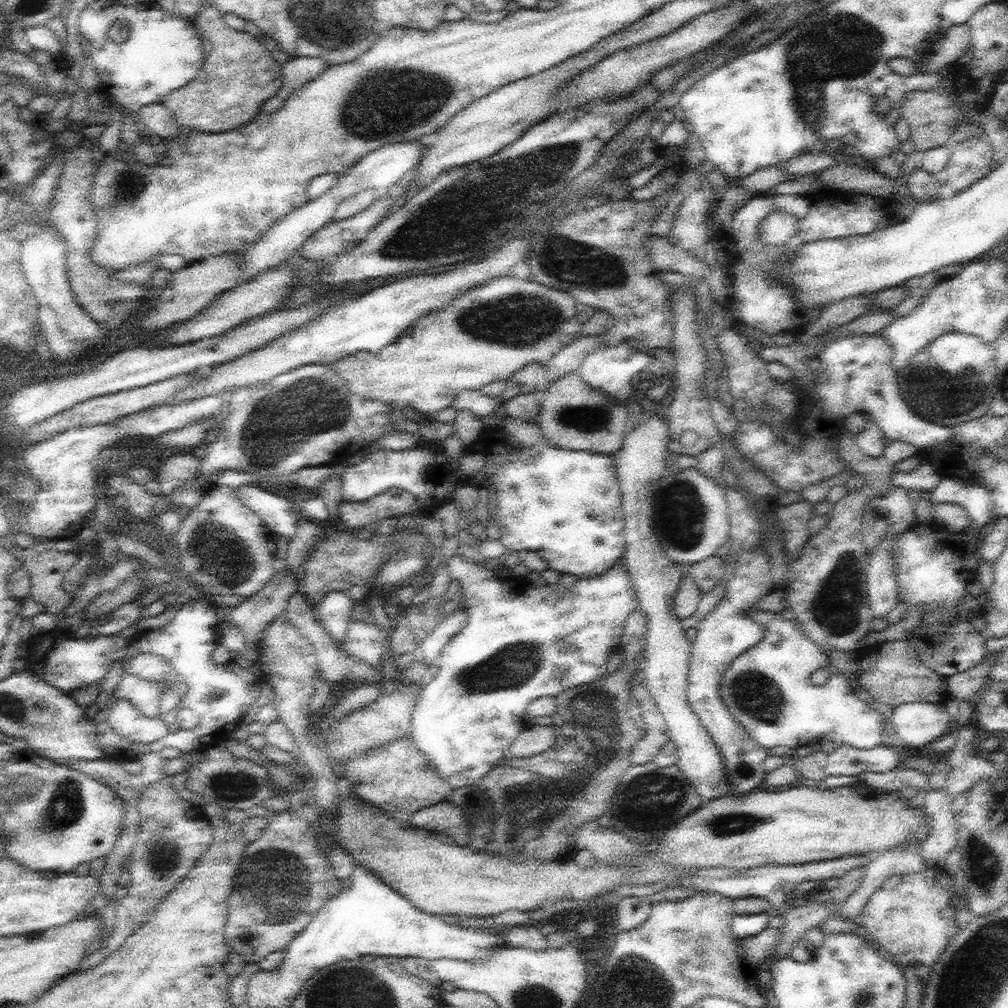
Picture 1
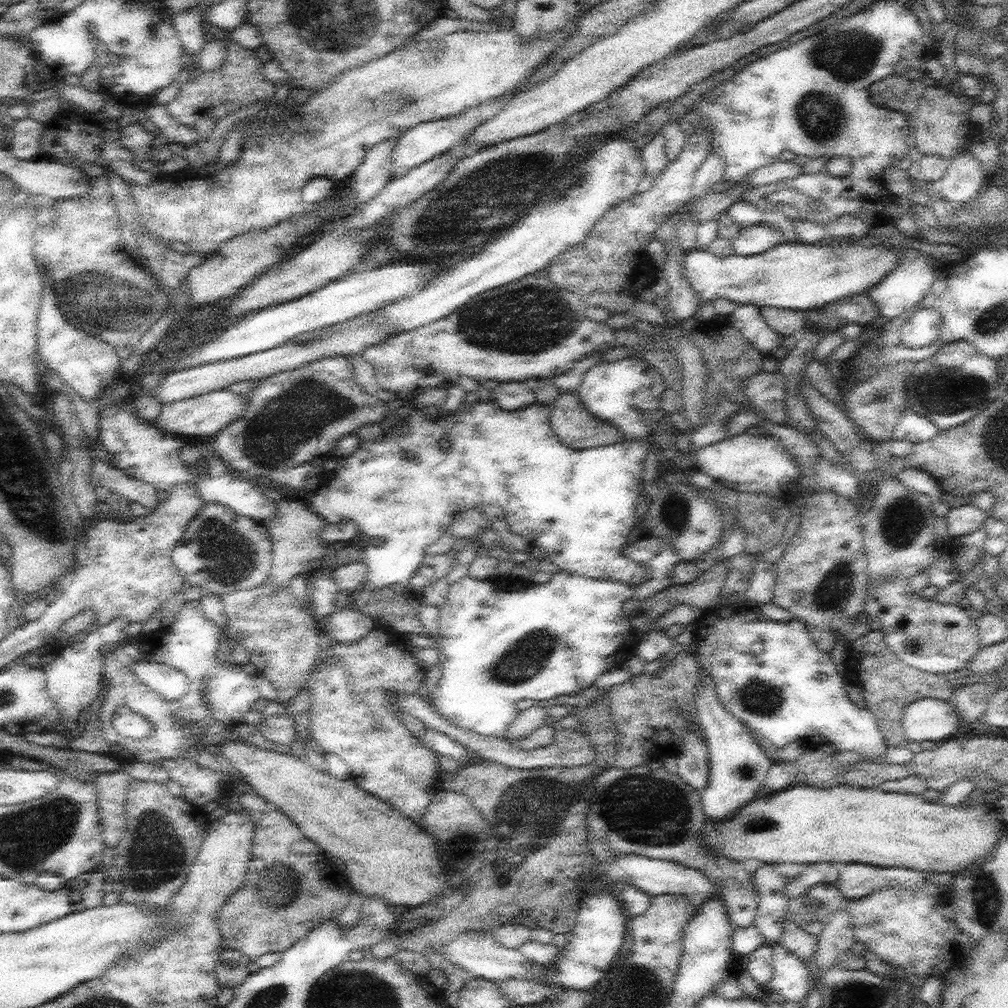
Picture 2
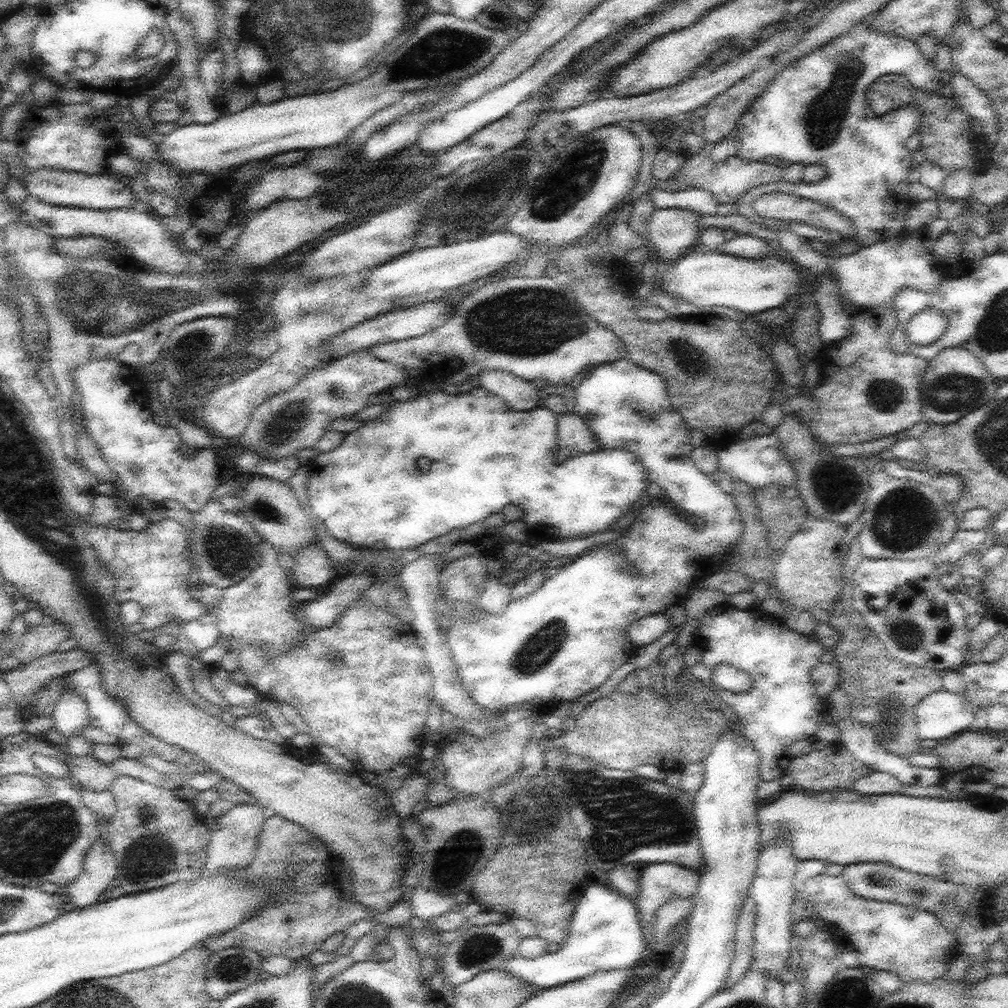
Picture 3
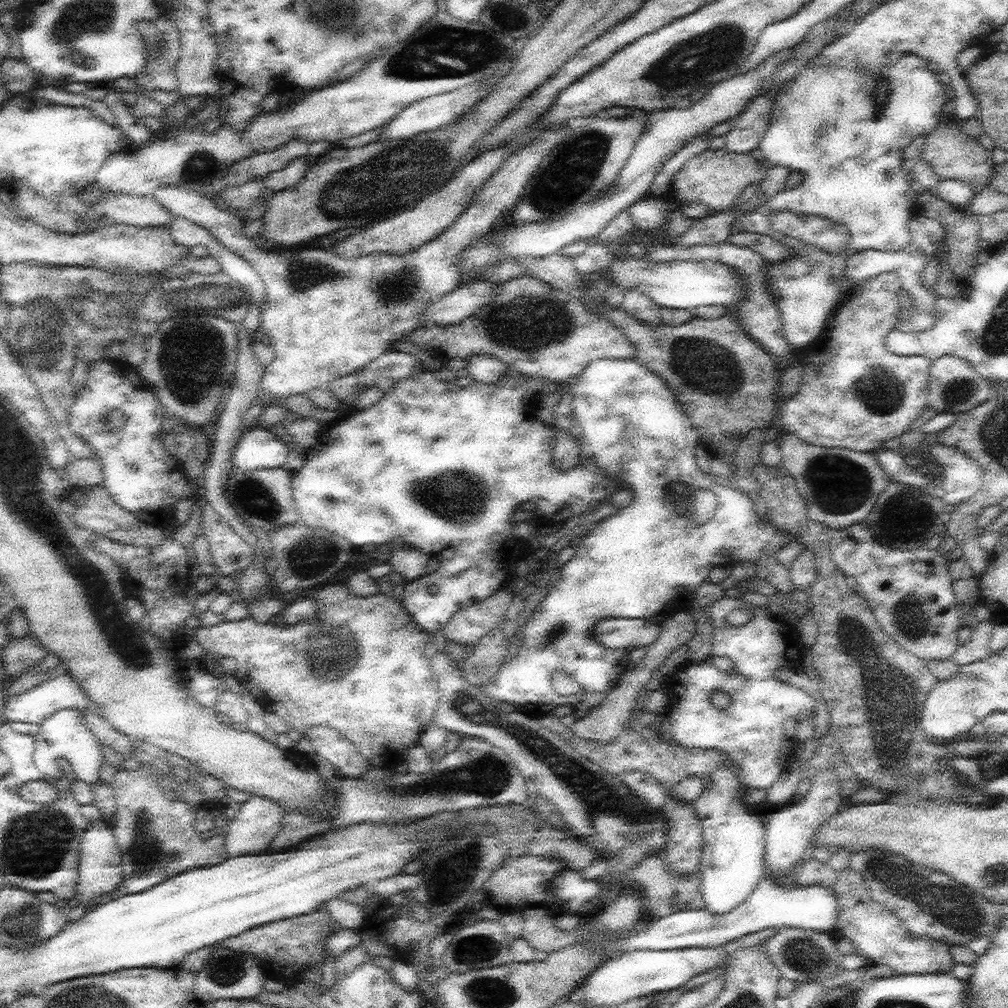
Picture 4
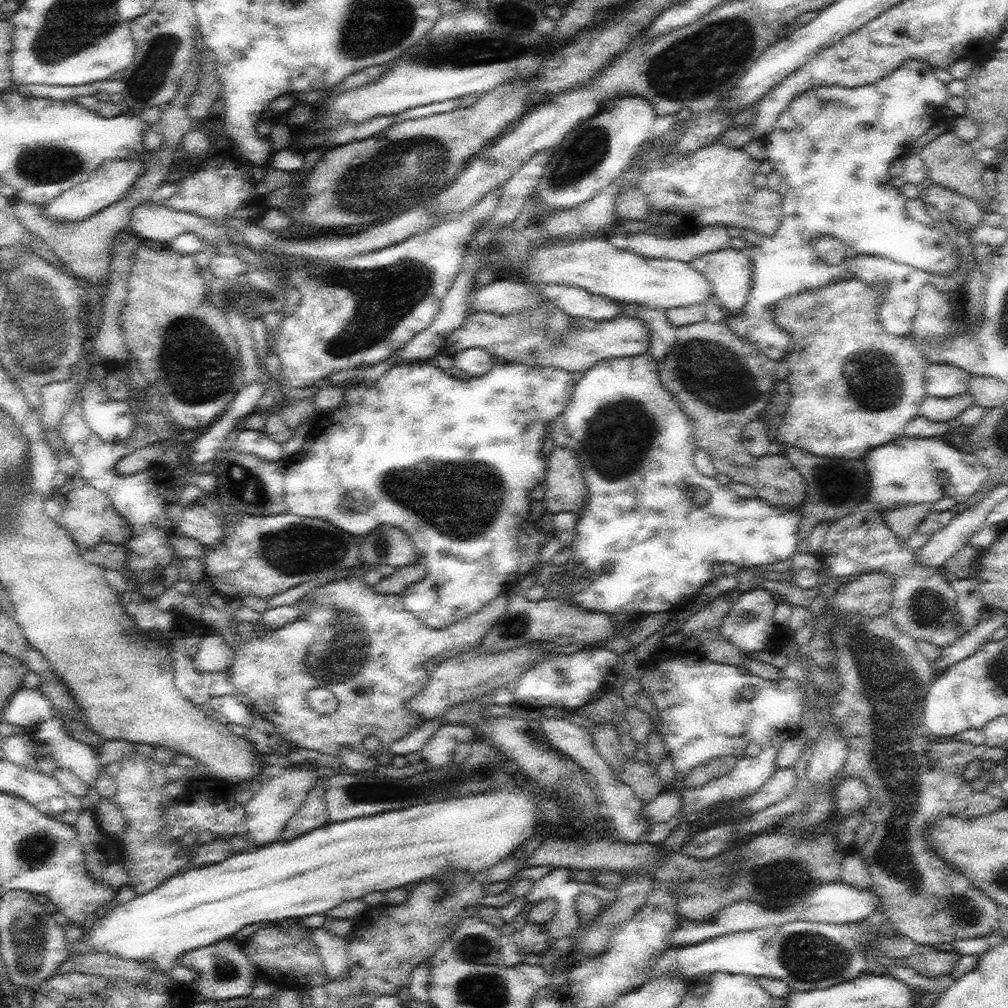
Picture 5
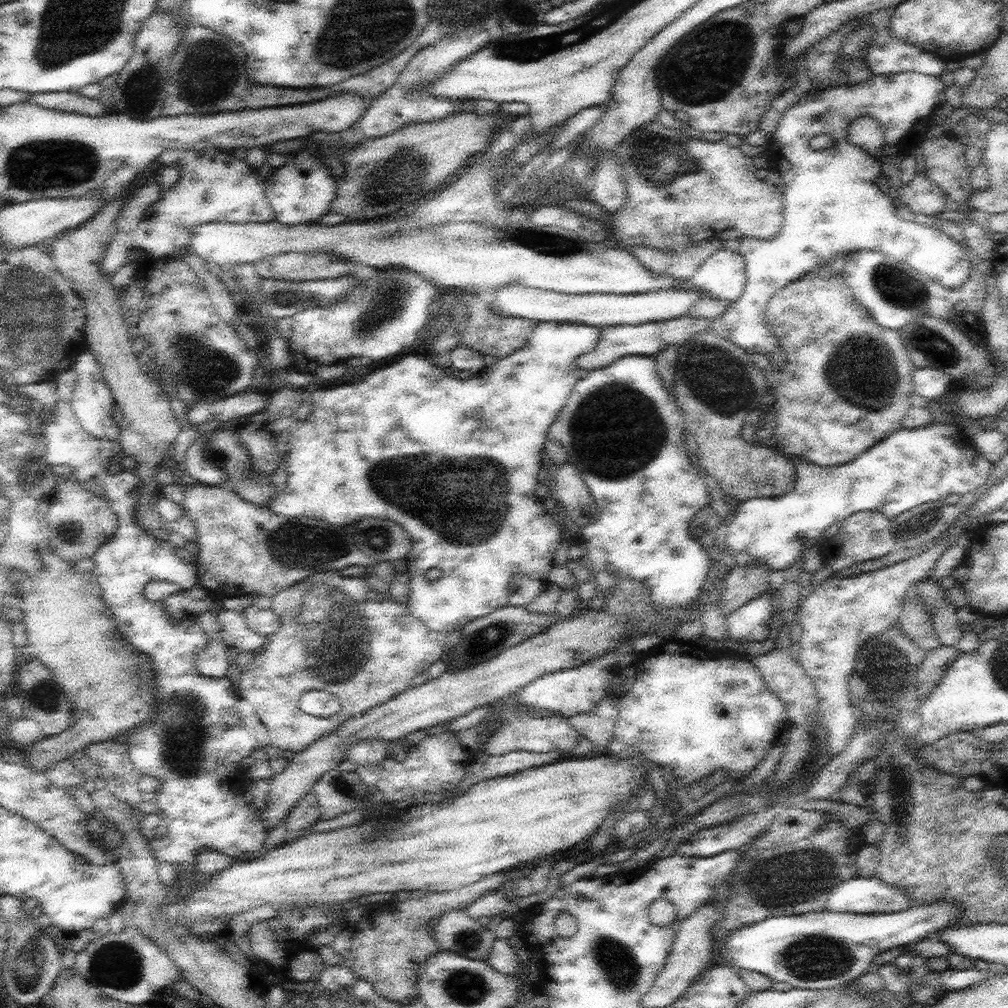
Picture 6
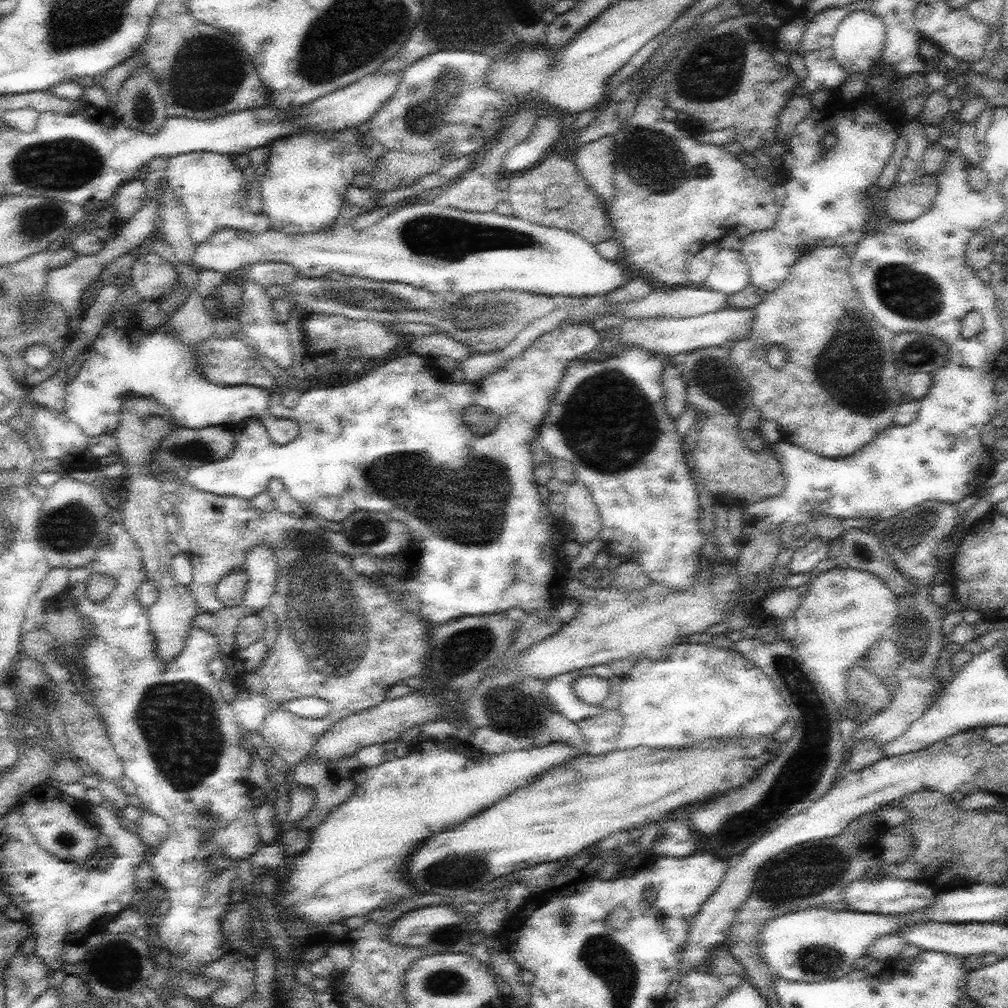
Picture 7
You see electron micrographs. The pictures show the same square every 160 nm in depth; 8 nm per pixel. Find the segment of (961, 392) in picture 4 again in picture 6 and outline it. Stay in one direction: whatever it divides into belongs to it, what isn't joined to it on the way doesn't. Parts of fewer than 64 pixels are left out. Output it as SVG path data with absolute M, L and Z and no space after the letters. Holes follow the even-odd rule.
M937 368L916 369L913 374L914 393L923 396L927 401L941 397L956 382L951 374Z

